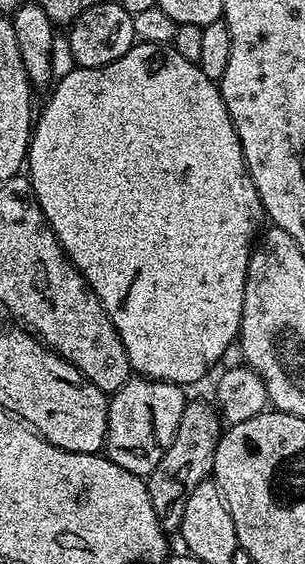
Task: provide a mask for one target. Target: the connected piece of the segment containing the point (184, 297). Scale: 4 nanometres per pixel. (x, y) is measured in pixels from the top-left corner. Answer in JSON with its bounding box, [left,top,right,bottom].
[26,42,265,388]

